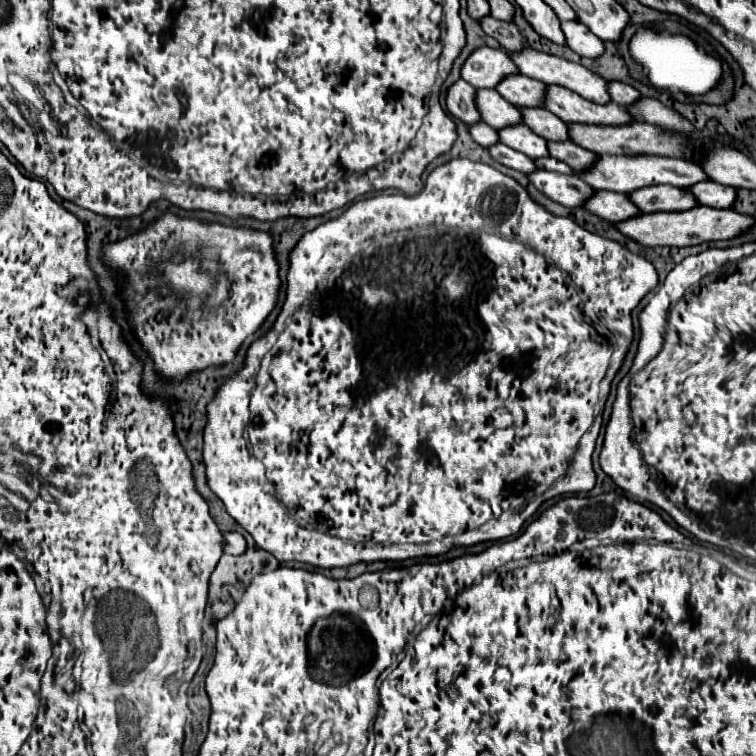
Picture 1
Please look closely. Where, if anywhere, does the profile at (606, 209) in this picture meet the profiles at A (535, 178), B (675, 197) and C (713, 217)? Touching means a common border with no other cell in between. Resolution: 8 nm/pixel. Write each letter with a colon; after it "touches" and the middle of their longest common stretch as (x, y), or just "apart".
A: touches (588, 198)
B: touches (633, 203)
C: touches (627, 219)

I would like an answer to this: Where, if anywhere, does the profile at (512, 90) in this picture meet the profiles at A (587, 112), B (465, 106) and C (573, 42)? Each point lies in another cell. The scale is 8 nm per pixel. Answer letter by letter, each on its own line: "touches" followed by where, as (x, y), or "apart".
A: touches (543, 96)
B: apart
C: apart

